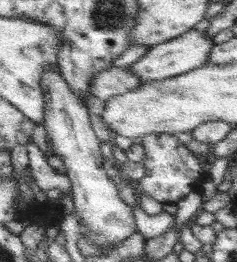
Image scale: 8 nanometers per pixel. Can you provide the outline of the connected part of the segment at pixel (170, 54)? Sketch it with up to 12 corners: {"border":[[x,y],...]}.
{"border":[[189,30],[131,66],[147,83],[211,63],[215,38]]}

